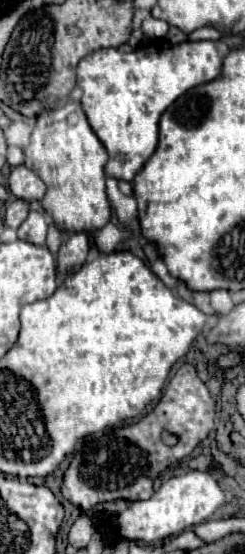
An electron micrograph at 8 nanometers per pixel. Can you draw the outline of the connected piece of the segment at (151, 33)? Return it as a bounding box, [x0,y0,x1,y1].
[143,17,169,39]

